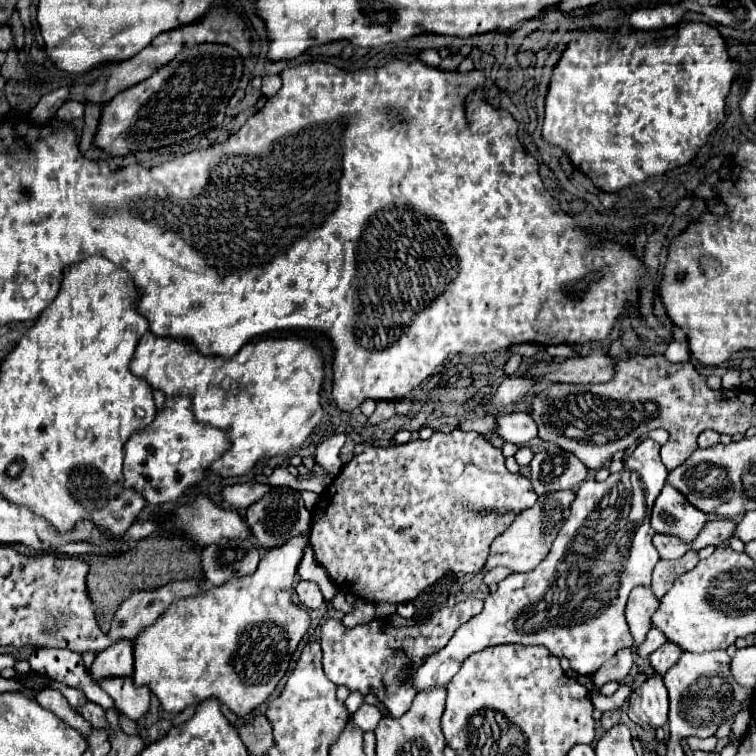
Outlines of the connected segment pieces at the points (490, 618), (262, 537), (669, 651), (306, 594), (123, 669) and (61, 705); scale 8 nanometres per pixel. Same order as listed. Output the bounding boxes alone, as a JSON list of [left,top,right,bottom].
[[414,439,666,691],[246,487,312,549],[648,641,682,675],[296,581,324,607],[90,641,132,681],[36,689,92,735]]

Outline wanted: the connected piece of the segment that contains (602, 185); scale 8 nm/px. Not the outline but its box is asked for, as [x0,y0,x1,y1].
[542,21,740,191]

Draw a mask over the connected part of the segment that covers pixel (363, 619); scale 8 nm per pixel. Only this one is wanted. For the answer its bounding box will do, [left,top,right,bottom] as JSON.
[342,599,374,629]

